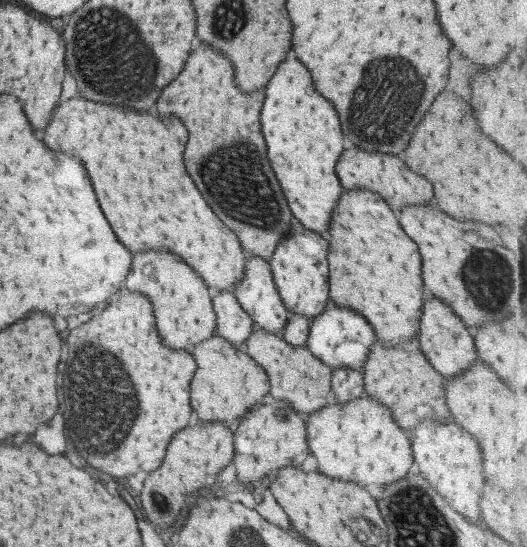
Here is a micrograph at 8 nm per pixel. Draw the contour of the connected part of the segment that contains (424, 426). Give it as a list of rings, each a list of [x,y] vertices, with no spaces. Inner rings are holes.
[[[421,422],[417,430],[413,430],[413,458],[419,466],[421,476],[449,502],[453,510],[467,516],[475,524],[483,524],[483,520],[471,518],[477,510],[481,488],[483,488],[483,458],[477,442],[457,424],[435,424]]]

